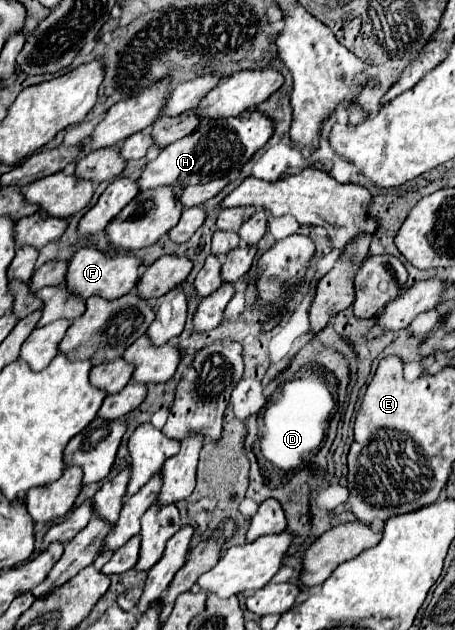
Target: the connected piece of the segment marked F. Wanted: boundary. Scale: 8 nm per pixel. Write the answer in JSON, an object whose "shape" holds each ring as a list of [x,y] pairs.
{"shape":[[[83,247],[71,257],[67,273],[65,273],[63,287],[71,295],[77,295],[83,301],[91,295],[99,295],[103,299],[119,299],[135,287],[135,283],[139,279],[139,275],[137,275],[139,265],[141,265],[141,259],[135,257],[135,255],[125,255],[125,253],[105,255],[105,253],[101,253],[93,247]]]}

